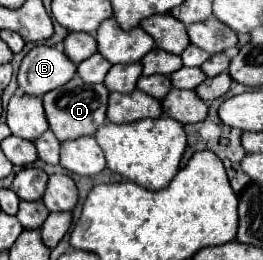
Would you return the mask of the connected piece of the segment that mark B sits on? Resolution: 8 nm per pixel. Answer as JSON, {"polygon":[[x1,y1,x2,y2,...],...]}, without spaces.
{"polygon":[[36,45,20,63,18,87,26,95,42,97,44,93,68,83,74,75,76,65,66,59,64,51,48,45]]}

